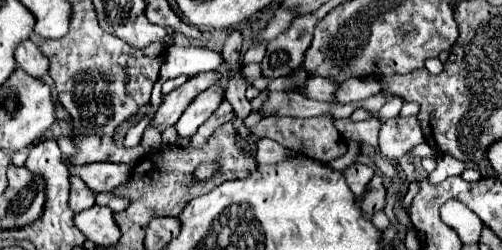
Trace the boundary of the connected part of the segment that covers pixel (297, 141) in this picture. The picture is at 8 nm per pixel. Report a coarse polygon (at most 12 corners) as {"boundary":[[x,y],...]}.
{"boundary":[[330,114],[268,116],[250,132],[320,162],[346,154]]}

